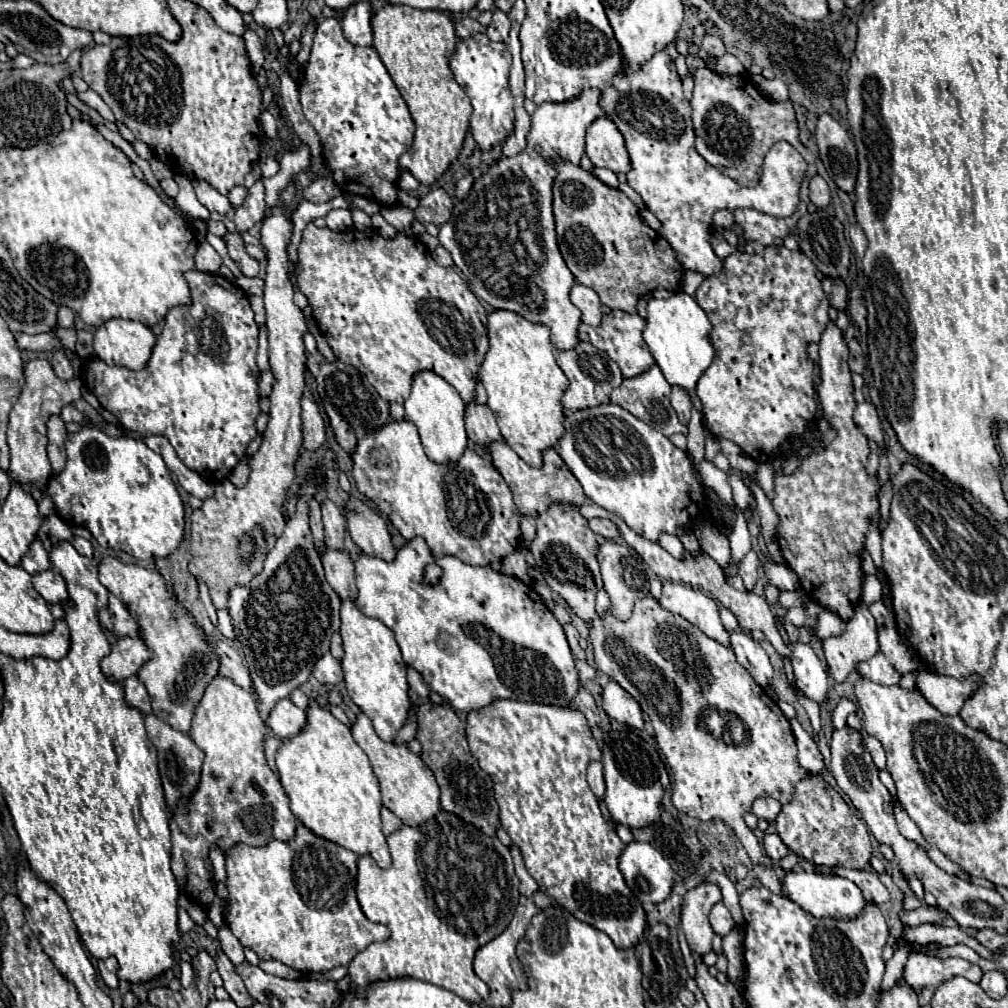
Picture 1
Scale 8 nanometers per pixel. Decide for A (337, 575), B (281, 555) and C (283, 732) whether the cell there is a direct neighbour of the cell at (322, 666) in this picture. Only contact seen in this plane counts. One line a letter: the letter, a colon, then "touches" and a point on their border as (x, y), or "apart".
A: apart
B: touches (316, 662)
C: apart

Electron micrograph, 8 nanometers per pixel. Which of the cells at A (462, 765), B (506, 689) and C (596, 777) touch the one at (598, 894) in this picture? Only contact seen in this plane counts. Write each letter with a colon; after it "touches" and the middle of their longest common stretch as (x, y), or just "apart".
A: touches (482, 769)
B: touches (520, 700)
C: touches (587, 781)

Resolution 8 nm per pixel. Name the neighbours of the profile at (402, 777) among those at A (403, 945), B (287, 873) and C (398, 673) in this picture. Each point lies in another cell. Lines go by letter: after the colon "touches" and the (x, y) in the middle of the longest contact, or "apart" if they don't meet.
A: touches (423, 823)
B: apart
C: touches (375, 729)

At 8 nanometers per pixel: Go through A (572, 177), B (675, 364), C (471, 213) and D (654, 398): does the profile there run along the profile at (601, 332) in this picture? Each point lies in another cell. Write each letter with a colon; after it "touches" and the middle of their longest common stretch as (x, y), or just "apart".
A: touches (624, 311)
B: touches (647, 344)
C: touches (577, 331)
D: touches (641, 373)

